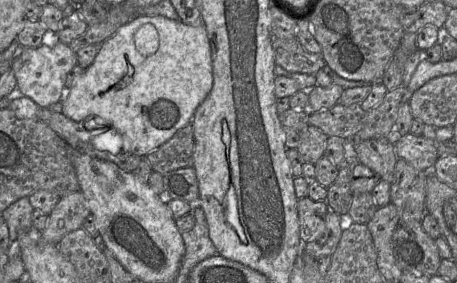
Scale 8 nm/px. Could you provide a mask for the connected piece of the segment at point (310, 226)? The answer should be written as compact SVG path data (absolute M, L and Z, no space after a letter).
M306 197L298 200L299 230L302 245L320 236L325 229L325 218L330 209L326 201Z

